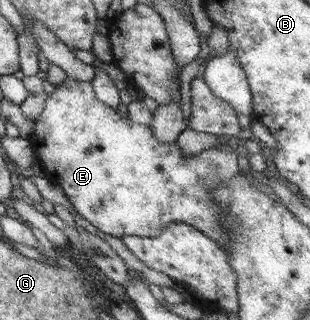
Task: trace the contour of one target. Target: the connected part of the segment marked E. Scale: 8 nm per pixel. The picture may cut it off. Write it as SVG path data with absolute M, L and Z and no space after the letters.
M69 76L47 95L45 108L34 121L33 133L28 140L44 168L45 177L59 185L78 213L99 231L117 238L125 235L155 238L169 224L181 222L199 229L224 250L227 248L227 229L223 227L223 219L219 219L221 211L213 190L240 172L237 151L233 150L237 148L234 141L231 148L214 147L195 156L186 156L177 140L159 143L151 125L131 121L122 109L109 107L98 100L91 82Z

